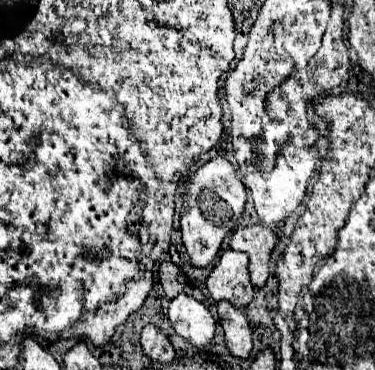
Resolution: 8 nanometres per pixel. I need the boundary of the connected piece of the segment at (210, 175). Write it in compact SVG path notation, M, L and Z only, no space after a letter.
M223 156L209 160L191 176L187 186L187 212L181 214L183 244L191 266L205 268L217 258L223 238L229 234L229 228L233 230L237 218L243 214L245 202L247 202L245 186L237 178L231 162Z

